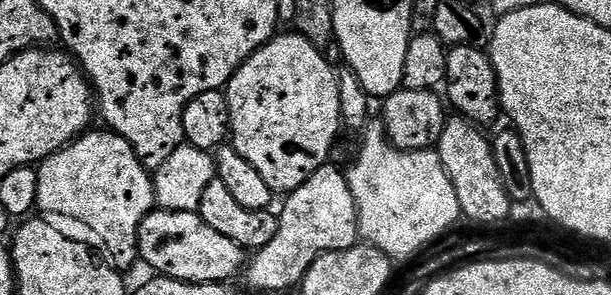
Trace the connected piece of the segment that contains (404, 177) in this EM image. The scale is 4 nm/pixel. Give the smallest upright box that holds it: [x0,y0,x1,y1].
[348,121,462,260]

